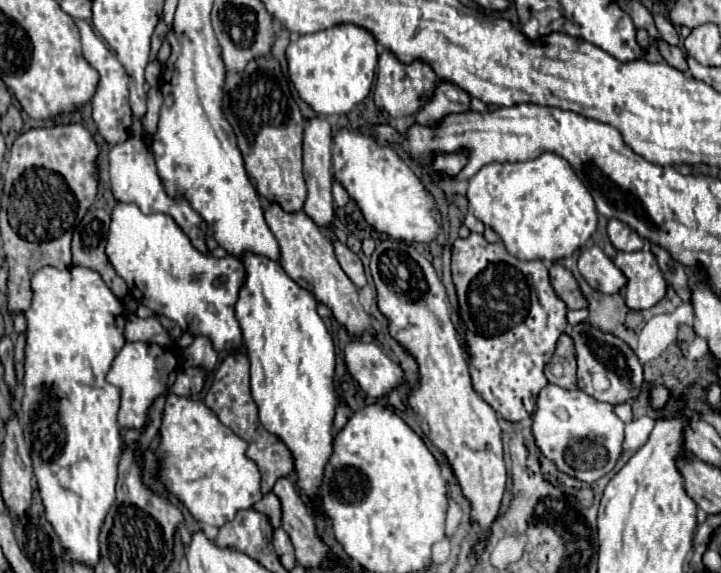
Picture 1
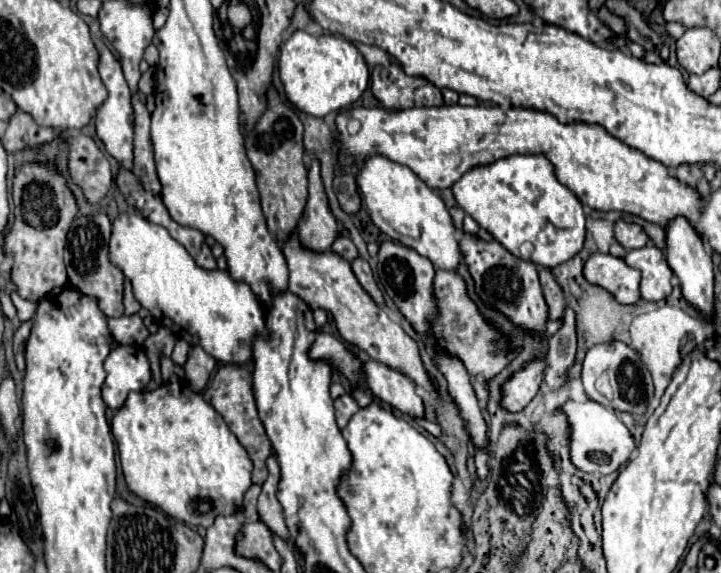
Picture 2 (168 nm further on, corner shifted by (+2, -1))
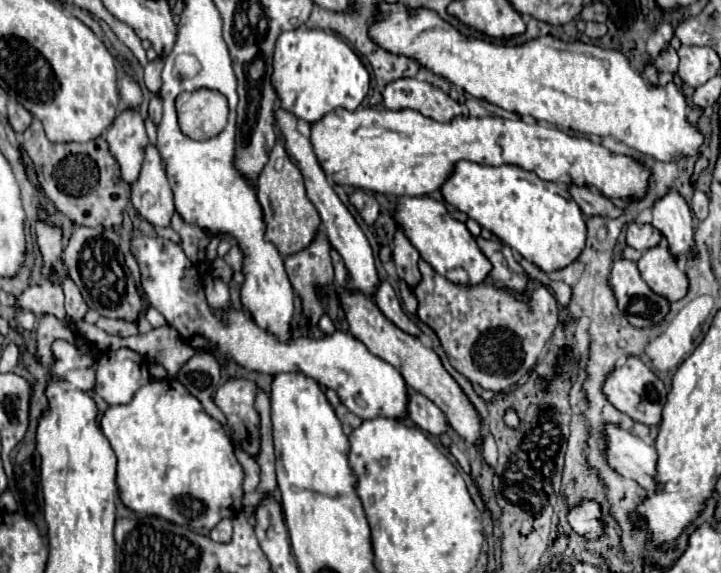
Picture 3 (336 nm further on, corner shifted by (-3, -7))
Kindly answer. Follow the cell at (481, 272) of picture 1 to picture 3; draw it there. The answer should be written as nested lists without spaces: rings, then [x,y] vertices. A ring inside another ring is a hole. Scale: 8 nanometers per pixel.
[[[478,238],[476,242],[478,242],[480,250],[484,252],[484,256],[492,262],[492,270],[488,276],[496,282],[502,282],[508,290],[518,290],[520,294],[526,294],[530,276],[520,266],[514,250],[496,238],[494,240]]]

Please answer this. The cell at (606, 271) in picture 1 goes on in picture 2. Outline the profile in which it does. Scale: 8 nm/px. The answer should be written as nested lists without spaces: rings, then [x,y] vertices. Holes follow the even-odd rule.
[[[597,252],[595,256],[589,256],[583,274],[587,276],[587,280],[591,280],[591,284],[607,288],[607,292],[611,292],[619,304],[629,306],[641,302],[639,294],[641,272],[627,266],[623,258]]]

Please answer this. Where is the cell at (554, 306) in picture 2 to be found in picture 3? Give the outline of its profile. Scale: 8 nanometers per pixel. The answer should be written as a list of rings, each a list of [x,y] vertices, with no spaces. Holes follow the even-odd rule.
[[[420,260],[420,272],[422,272],[422,282],[414,290],[418,298],[418,318],[430,326],[436,336],[440,338],[440,344],[450,360],[450,364],[464,374],[470,382],[480,384],[484,390],[500,392],[514,384],[522,374],[532,368],[532,364],[540,358],[544,352],[546,342],[550,340],[554,328],[558,326],[558,302],[552,296],[552,292],[544,284],[536,284],[532,294],[528,296],[526,302],[516,302],[508,292],[488,288],[484,284],[478,286],[464,286],[464,284],[454,284],[446,280],[444,276],[436,274],[434,268]]]

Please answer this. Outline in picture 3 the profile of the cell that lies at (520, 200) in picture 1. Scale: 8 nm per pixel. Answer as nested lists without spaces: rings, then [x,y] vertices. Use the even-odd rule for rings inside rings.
[[[460,160],[454,174],[442,186],[442,194],[448,204],[466,212],[542,272],[556,272],[570,266],[584,250],[586,220],[564,184],[546,182],[512,164],[482,166]]]

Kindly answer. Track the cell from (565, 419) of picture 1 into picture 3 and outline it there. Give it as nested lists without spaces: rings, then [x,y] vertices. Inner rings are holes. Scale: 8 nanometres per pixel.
[[[604,424],[602,434],[606,442],[606,462],[610,468],[624,478],[636,480],[642,488],[654,490],[654,472],[658,458],[656,448],[616,424]]]

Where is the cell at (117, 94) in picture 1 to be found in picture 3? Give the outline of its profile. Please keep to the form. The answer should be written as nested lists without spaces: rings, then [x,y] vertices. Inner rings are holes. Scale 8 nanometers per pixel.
[[[134,108],[118,110],[114,122],[106,130],[106,142],[110,144],[110,154],[120,164],[122,178],[128,184],[132,184],[140,174],[144,160],[144,146],[148,144],[140,112]]]

